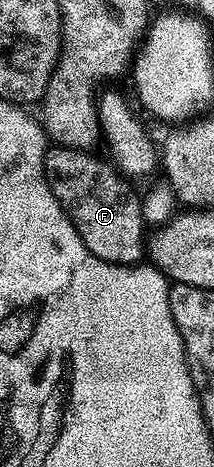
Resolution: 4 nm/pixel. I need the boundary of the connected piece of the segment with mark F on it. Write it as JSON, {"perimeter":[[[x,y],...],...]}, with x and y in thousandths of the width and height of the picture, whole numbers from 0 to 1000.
{"perimeter":[[[234,315],[215,323],[215,381],[243,400],[243,418],[290,437],[290,448],[327,463],[355,495],[393,512],[411,537],[505,563],[547,567],[640,567],[673,550],[673,499],[664,507],[664,424],[650,407],[621,405],[612,390],[509,343],[472,345],[435,336],[435,325],[393,319],[294,319]]]}

